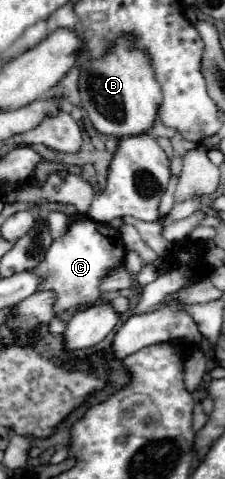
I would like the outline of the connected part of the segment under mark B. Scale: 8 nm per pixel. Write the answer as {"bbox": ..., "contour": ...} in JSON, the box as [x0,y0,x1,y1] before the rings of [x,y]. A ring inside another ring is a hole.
{"bbox":[80,37,162,139],"contour":[[[122,37],[114,49],[102,59],[90,59],[80,69],[80,97],[92,125],[116,139],[148,133],[158,117],[162,91],[154,79],[154,71],[146,53],[134,49],[132,37]]]}

